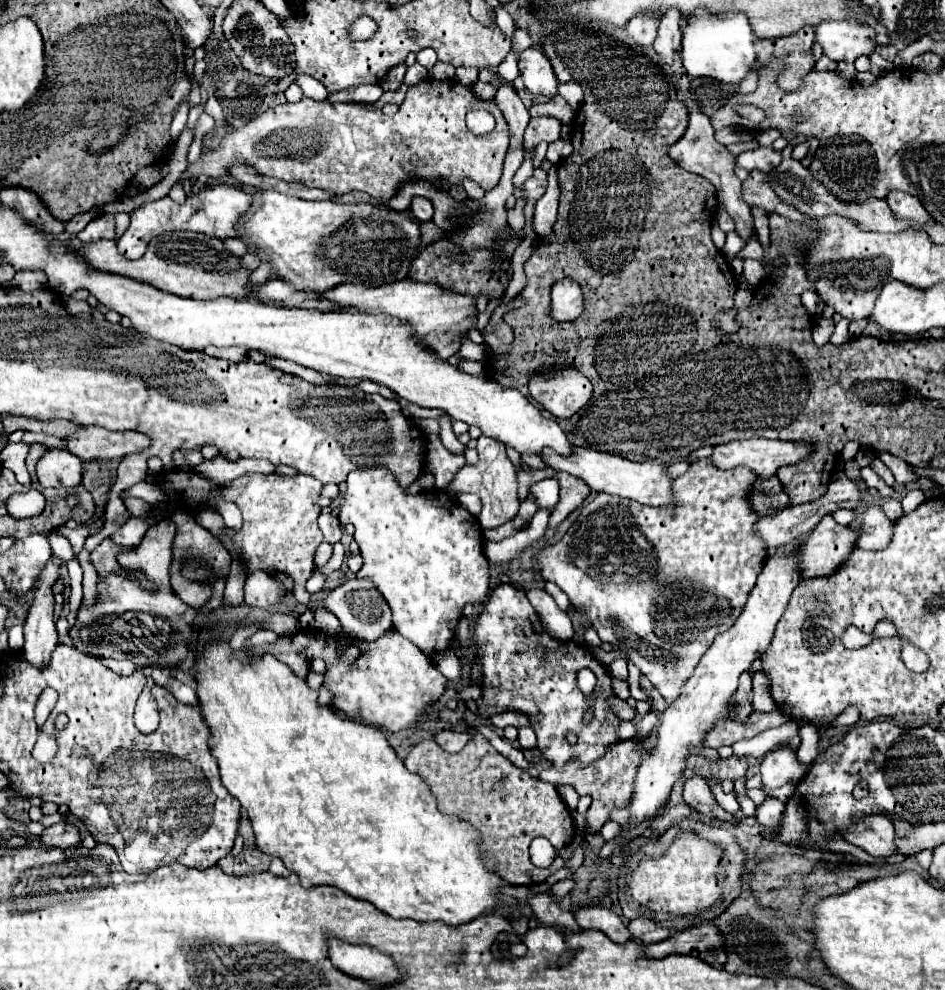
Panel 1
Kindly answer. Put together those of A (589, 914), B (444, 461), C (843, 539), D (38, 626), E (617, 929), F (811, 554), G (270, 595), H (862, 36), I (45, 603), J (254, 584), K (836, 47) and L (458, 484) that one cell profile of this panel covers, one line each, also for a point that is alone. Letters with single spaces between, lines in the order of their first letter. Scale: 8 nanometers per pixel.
A E
B
C F
D I
G J
H K
L

